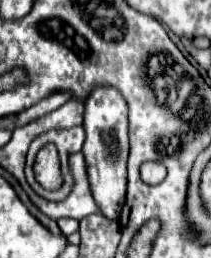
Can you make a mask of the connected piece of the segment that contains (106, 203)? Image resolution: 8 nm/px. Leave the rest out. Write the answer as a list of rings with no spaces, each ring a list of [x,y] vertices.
[[[95,89],[85,101],[85,165],[91,195],[99,211],[109,219],[117,221],[121,207],[125,203],[127,189],[127,157],[129,157],[129,139],[127,139],[127,103],[117,93],[117,89]]]

